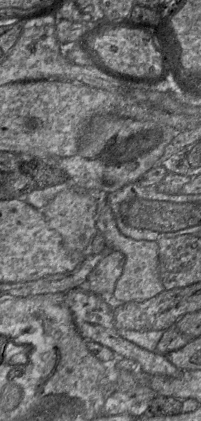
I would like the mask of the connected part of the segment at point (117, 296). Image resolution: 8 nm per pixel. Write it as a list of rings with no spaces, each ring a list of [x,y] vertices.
[[[98,195],[96,227],[111,250],[120,251],[125,256],[123,272],[116,282],[110,305],[114,309],[130,301],[143,301],[152,298],[164,289],[159,275],[158,243],[156,241],[135,240],[123,235],[117,227],[114,214],[109,206],[106,195]]]

